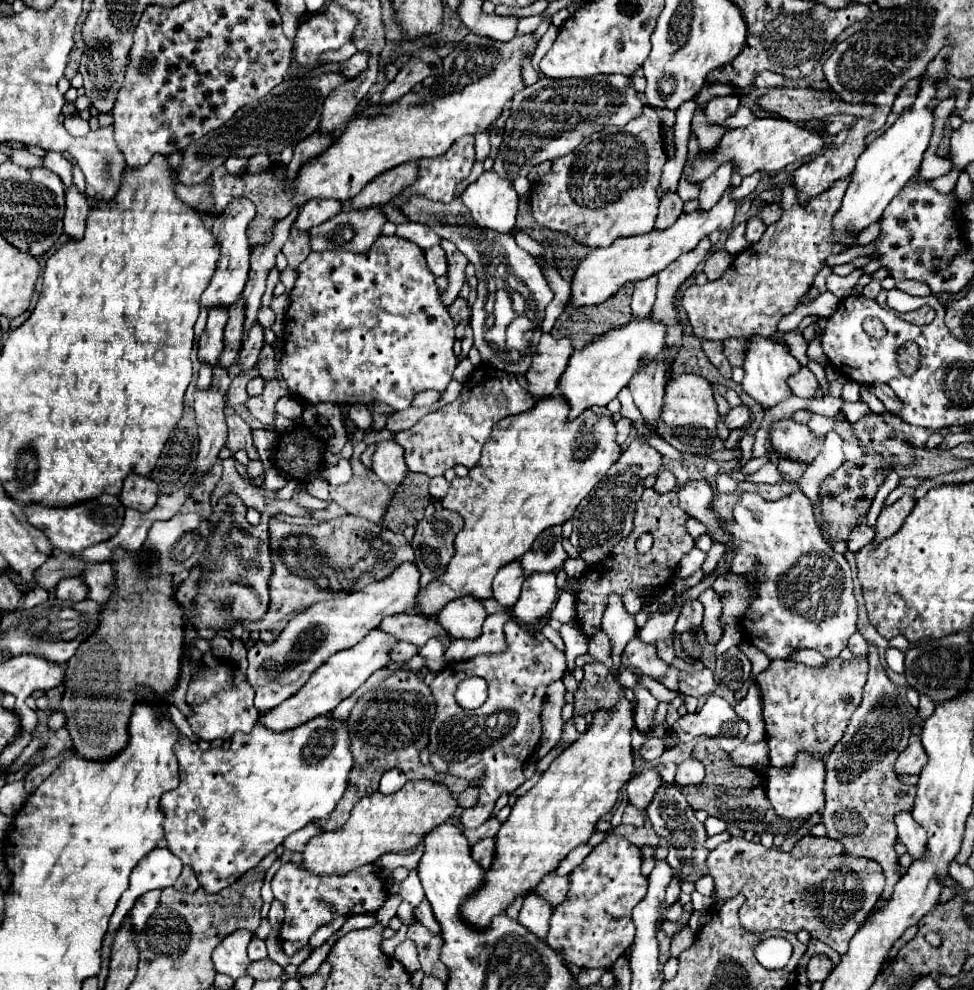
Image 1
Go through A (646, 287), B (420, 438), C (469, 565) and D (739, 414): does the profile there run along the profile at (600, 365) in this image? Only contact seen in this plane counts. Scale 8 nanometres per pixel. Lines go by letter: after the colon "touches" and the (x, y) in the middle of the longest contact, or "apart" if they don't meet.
A: touches (642, 316)
B: apart
C: touches (570, 407)
D: apart

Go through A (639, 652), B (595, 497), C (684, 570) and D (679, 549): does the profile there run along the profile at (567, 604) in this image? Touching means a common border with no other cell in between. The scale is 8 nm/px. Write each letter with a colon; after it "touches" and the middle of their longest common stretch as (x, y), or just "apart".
A: apart
B: apart
C: apart
D: touches (575, 607)

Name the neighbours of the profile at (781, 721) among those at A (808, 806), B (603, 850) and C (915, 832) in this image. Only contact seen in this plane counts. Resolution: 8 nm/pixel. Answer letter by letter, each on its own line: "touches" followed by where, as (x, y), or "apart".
A: touches (795, 757)
B: apart
C: apart

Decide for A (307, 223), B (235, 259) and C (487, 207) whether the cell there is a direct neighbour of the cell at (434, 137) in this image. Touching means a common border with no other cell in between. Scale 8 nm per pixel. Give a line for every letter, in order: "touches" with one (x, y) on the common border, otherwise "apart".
A: touches (323, 199)
B: touches (240, 196)
C: apart

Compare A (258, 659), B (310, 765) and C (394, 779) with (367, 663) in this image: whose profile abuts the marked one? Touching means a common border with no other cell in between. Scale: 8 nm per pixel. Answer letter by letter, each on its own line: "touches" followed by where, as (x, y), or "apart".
A: touches (319, 666)
B: touches (293, 727)
C: apart

